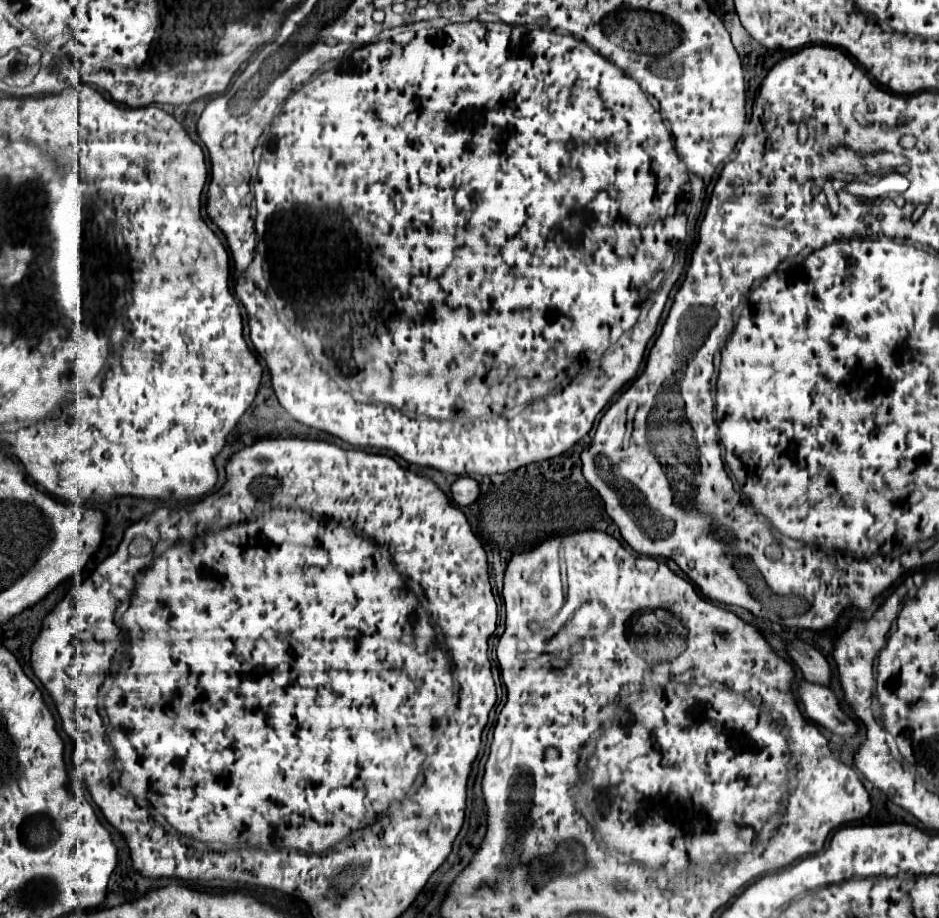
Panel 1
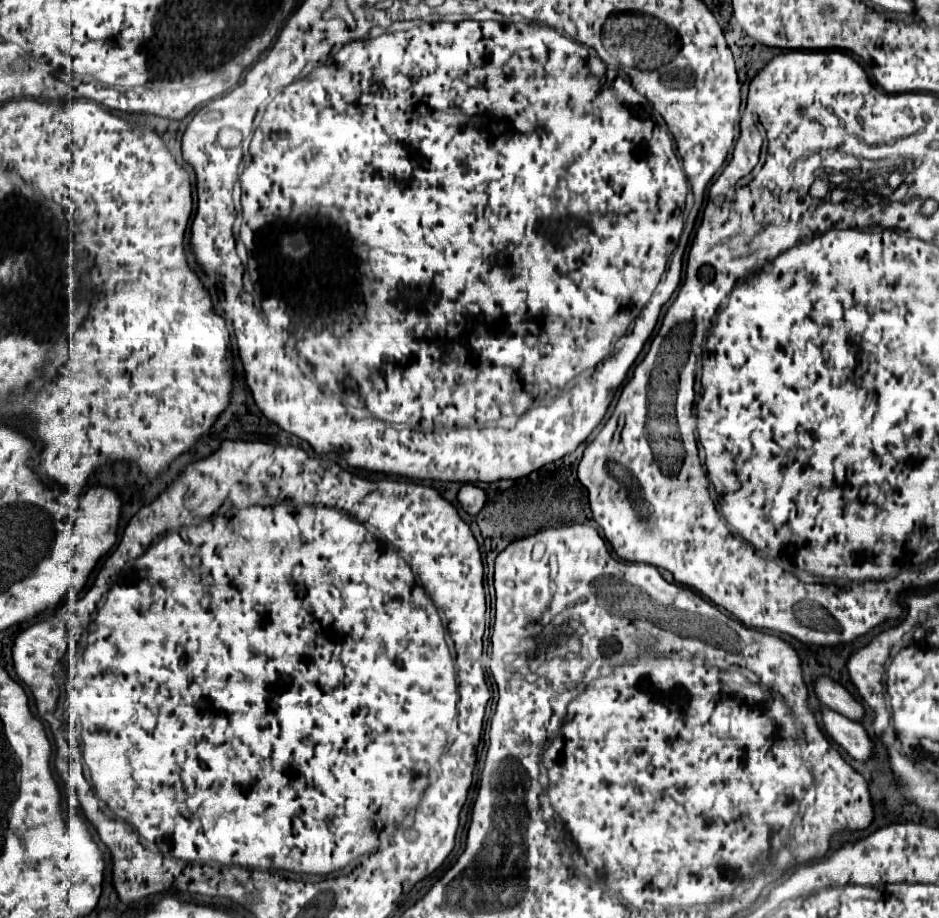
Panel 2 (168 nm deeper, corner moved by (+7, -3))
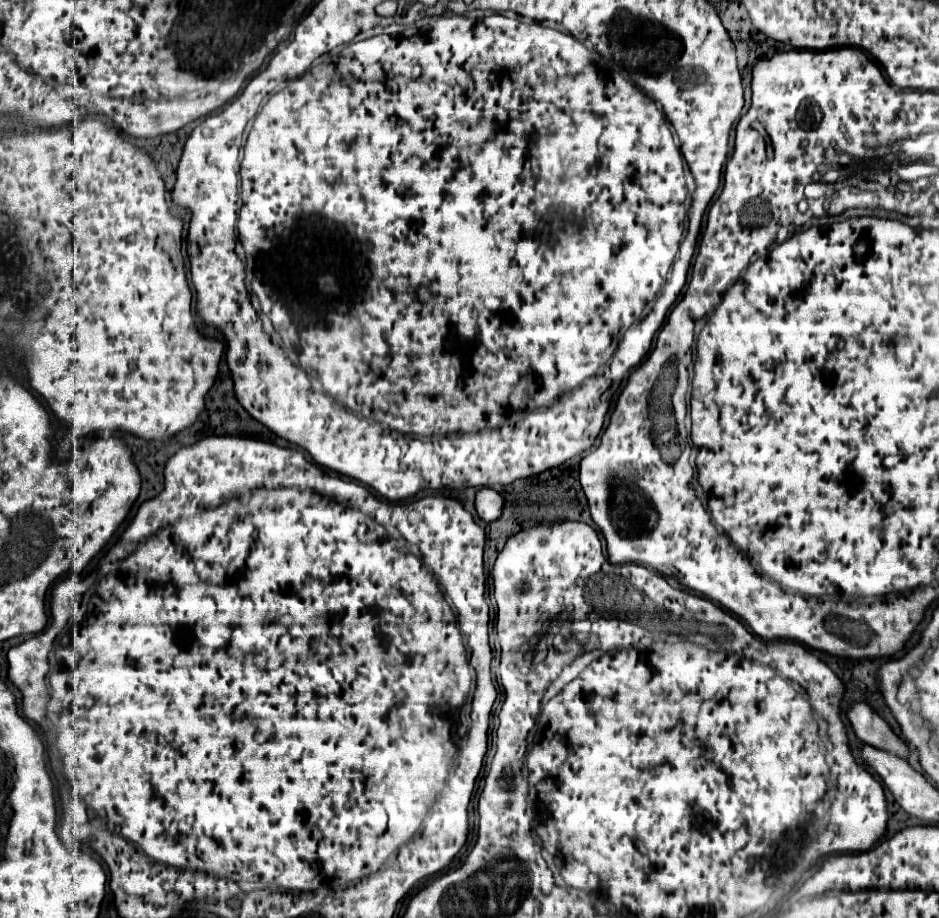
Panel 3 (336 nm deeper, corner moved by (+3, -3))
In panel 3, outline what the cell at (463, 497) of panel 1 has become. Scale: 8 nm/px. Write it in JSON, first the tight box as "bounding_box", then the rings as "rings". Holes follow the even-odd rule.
{"bounding_box":[475,488,503,522],"rings":[[[483,488],[477,492],[475,498],[475,508],[481,520],[485,522],[495,522],[501,518],[501,510],[503,510],[503,496],[491,488]]]}

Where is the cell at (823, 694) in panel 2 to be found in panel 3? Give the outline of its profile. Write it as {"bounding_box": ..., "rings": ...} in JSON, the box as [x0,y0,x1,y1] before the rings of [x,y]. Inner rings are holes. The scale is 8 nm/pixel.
{"bounding_box":[849,704,911,758],"rings":[[[853,704],[849,710],[849,720],[851,720],[851,726],[853,726],[857,738],[861,738],[861,742],[865,742],[873,748],[893,752],[899,758],[909,756],[911,750],[907,746],[907,742],[903,742],[889,728],[889,724],[881,716],[877,716],[867,704]]]}

